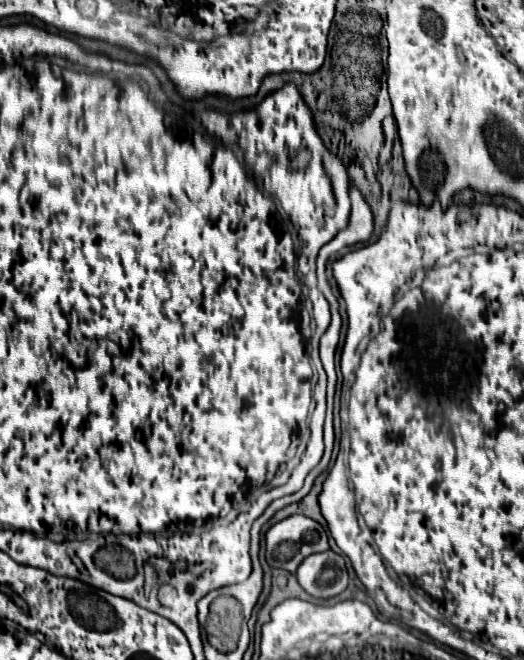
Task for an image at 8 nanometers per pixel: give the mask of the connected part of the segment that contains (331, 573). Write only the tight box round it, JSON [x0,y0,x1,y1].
[296,550,348,600]

